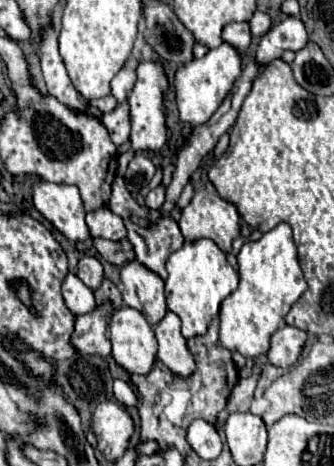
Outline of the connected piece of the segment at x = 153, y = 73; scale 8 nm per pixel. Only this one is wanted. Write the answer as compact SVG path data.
M143 61L137 67L137 81L127 99L131 117L131 145L135 151L159 151L167 141L167 125L163 113L163 97L167 91L167 77L153 61Z

